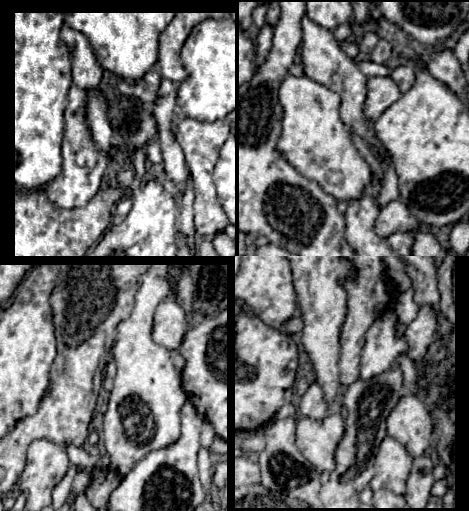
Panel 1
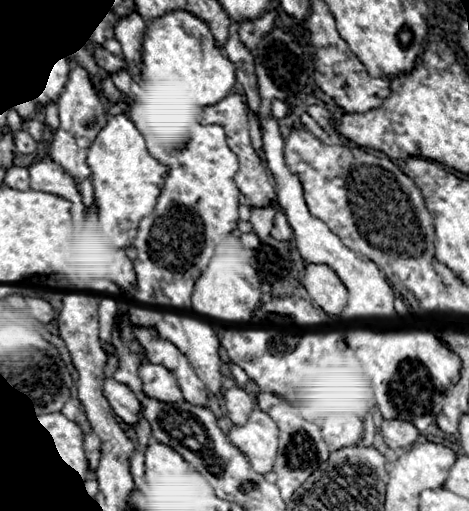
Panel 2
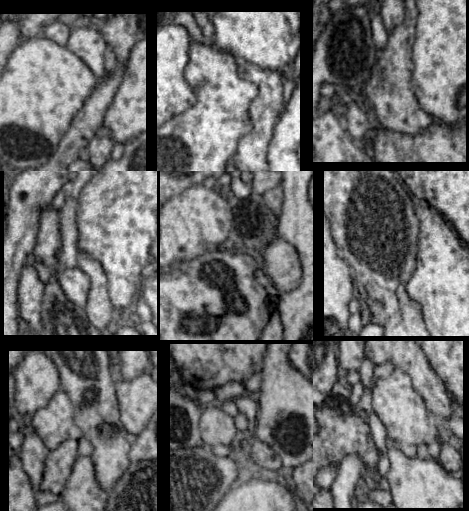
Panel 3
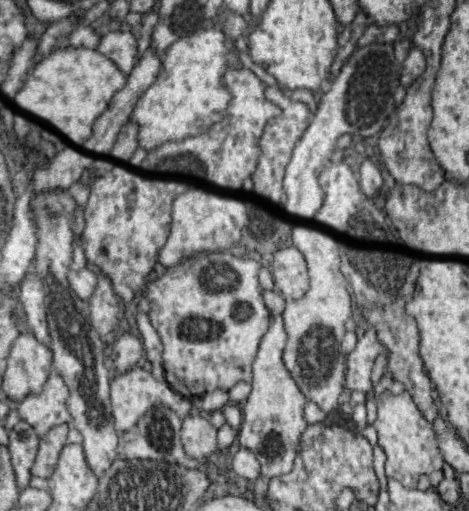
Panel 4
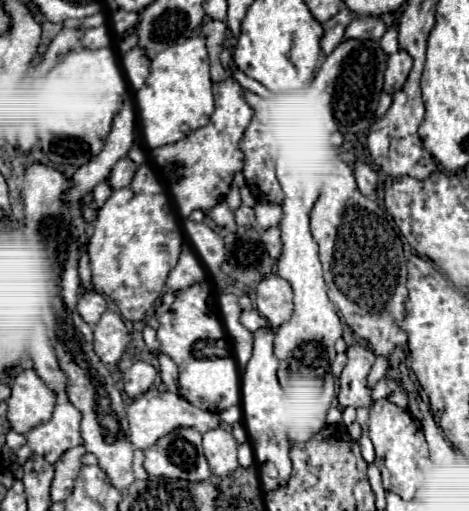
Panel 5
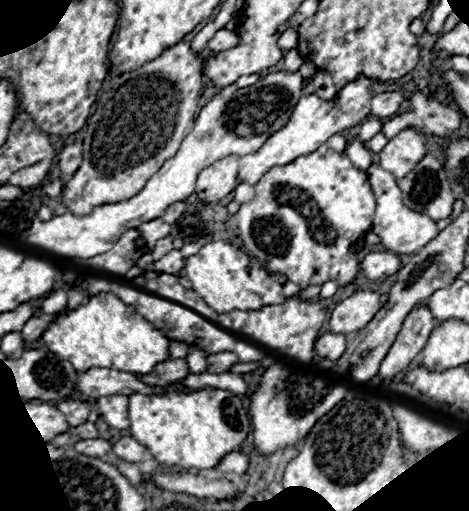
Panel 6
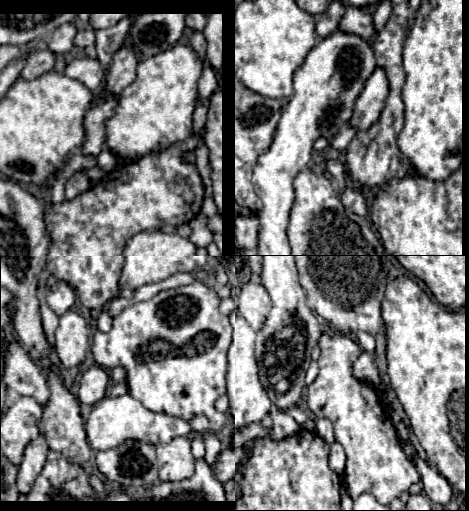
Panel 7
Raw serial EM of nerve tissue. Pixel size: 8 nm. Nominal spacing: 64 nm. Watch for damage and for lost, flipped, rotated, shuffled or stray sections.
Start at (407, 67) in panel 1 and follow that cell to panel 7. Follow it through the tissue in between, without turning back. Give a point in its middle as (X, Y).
(39, 63)

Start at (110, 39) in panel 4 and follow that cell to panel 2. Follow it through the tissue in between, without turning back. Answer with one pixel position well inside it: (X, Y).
(46, 176)

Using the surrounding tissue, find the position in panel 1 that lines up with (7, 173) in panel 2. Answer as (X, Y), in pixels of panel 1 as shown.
(412, 71)

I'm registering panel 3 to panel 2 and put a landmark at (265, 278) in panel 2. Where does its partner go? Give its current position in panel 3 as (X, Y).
(237, 226)

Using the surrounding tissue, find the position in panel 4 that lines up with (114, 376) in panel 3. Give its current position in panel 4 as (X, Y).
(109, 363)

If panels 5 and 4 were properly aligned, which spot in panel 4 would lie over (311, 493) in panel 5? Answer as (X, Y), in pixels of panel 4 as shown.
(311, 479)

